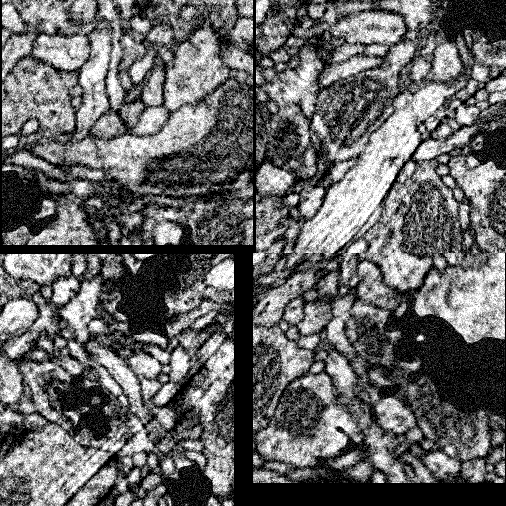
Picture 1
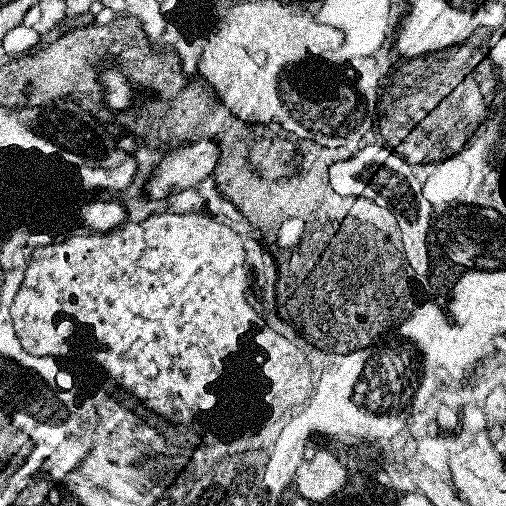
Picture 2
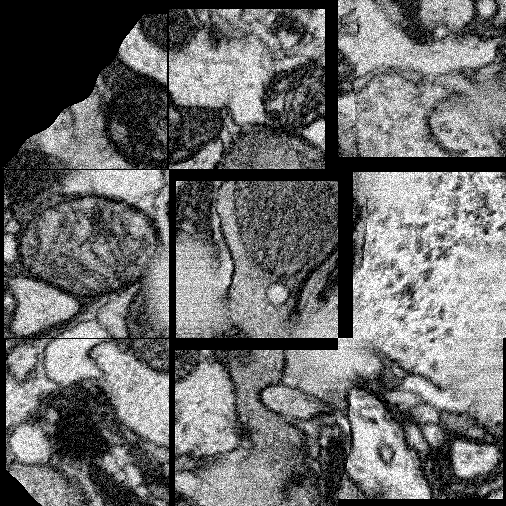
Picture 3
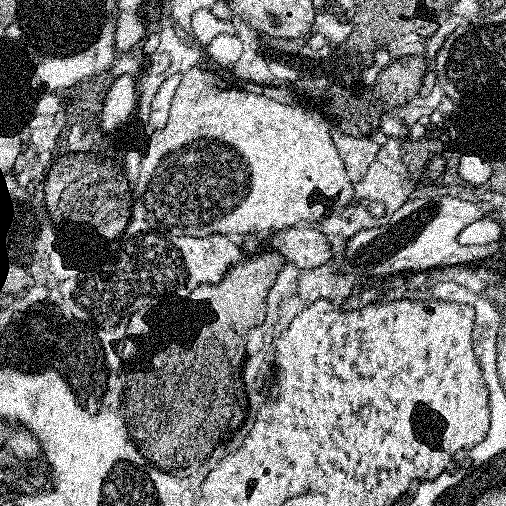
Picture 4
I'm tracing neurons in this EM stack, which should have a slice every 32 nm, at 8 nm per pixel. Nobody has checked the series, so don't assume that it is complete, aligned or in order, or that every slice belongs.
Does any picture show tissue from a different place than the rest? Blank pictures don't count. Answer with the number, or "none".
1

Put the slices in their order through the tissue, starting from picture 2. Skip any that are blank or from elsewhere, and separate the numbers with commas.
2, 3, 4

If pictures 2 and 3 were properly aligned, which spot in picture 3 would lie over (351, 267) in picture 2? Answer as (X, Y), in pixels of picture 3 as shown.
(275, 206)

